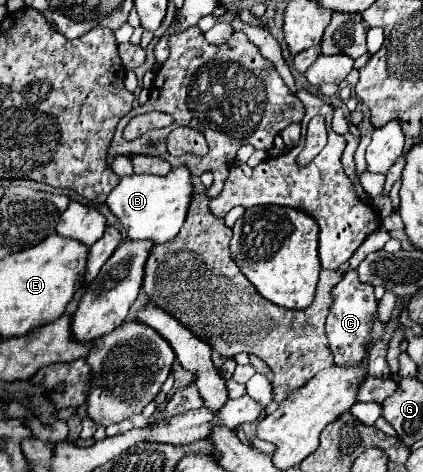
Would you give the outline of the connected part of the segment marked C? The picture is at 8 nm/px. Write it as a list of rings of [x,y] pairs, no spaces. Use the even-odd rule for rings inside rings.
[[[349,270],[345,278],[333,288],[333,306],[327,316],[325,332],[329,340],[329,350],[335,356],[335,364],[339,366],[359,366],[363,362],[363,352],[371,342],[371,322],[377,312],[377,300],[373,296],[373,286],[363,284],[357,278],[355,270]]]

